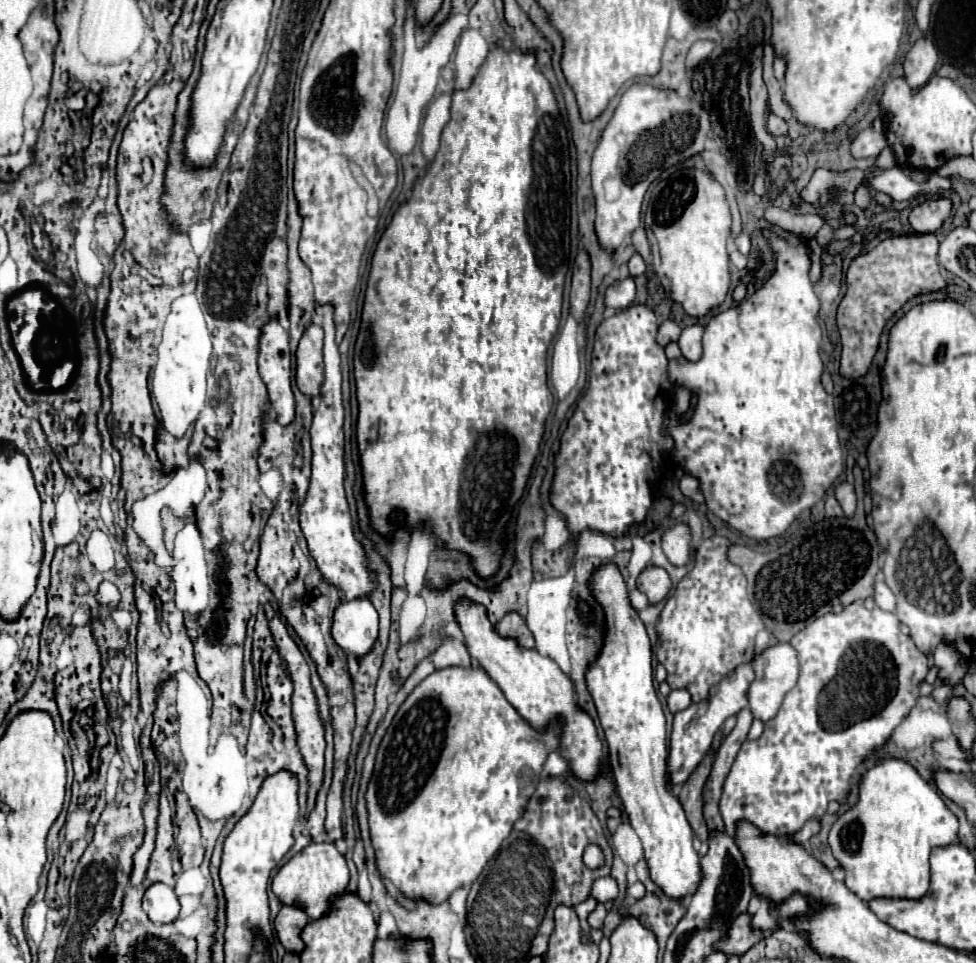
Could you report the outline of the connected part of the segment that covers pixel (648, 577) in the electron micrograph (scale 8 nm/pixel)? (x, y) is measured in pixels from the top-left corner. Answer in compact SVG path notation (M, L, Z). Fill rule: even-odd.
M647 566L637 578L637 590L649 598L649 604L657 604L671 590L669 574L659 566Z

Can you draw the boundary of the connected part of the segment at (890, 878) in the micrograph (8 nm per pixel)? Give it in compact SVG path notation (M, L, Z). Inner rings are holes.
M883 760L861 782L859 802L841 814L829 832L833 856L845 870L845 886L863 902L873 898L919 900L929 890L931 846L957 840L959 822L935 788L903 760Z

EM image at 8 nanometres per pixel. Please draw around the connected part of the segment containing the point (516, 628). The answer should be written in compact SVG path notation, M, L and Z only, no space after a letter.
M511 612L507 614L499 624L497 624L497 632L499 636L503 638L513 638L517 640L517 644L521 644L523 648L535 648L535 640L525 624L525 620L517 614L517 612Z

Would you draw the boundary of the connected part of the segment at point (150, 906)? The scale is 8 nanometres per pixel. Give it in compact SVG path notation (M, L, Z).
M155 882L145 890L143 910L155 924L169 924L179 916L179 900L171 886Z

